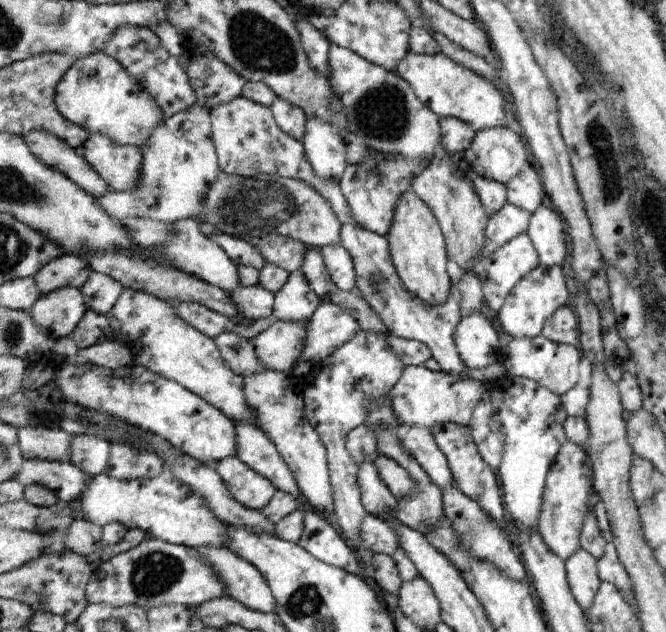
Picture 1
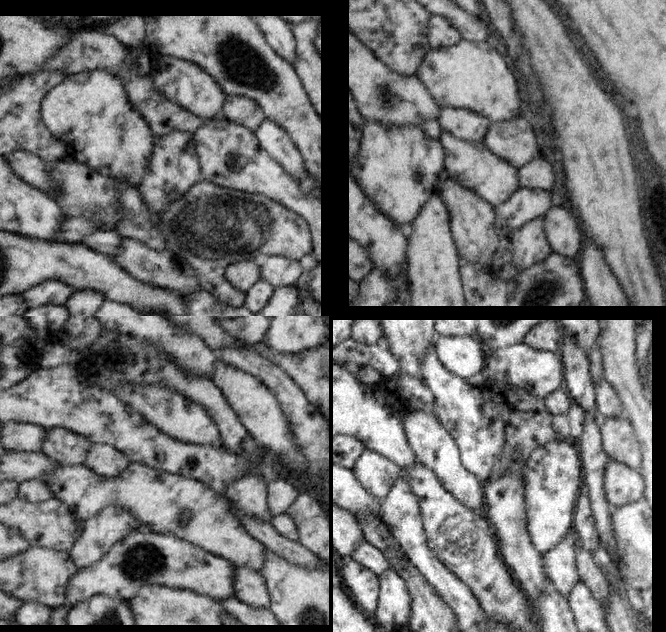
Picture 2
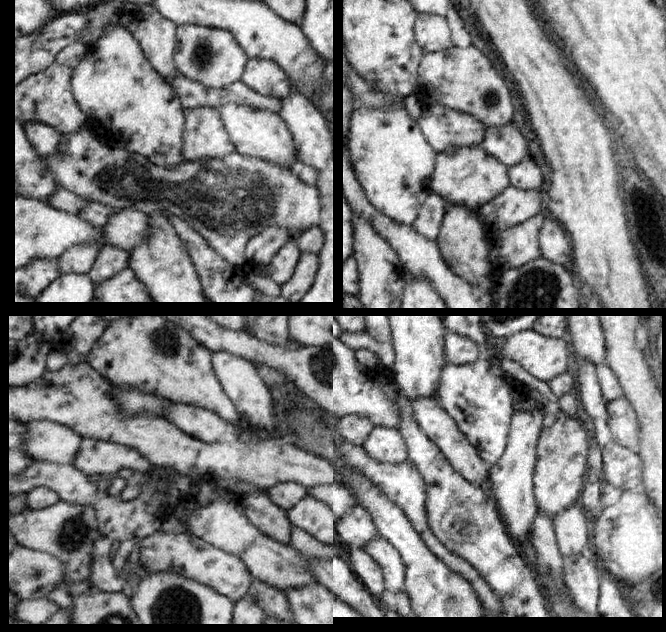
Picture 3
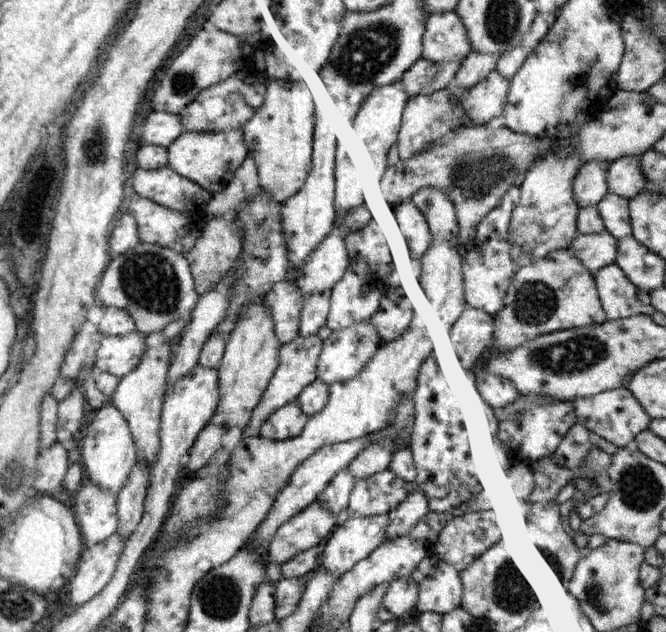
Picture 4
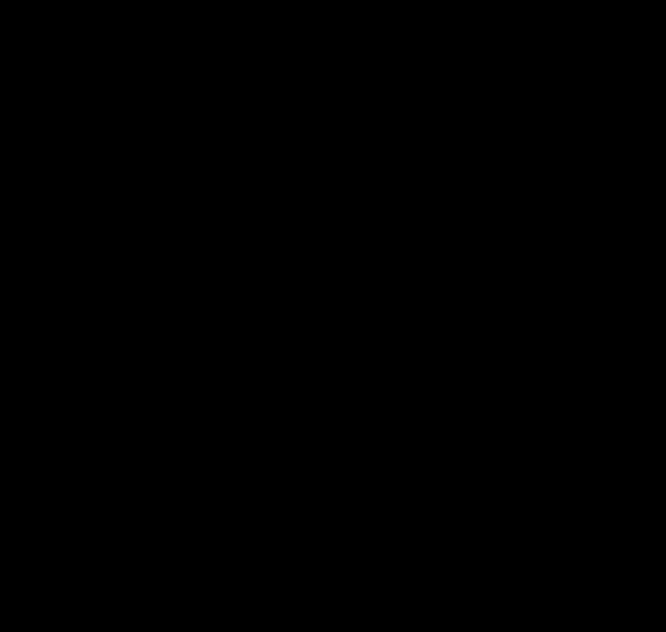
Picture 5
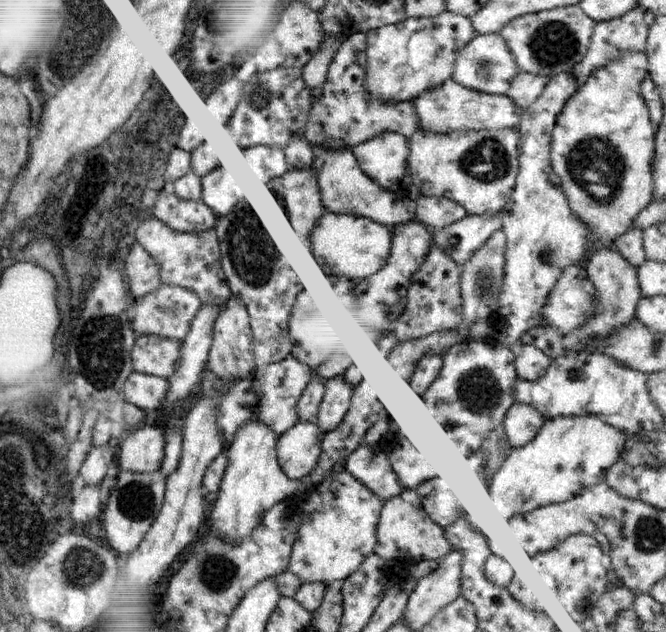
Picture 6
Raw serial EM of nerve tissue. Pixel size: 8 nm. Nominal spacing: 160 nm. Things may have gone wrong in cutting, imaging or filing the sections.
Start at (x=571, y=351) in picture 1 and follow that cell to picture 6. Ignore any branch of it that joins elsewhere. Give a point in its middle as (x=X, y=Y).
(x=147, y=392)

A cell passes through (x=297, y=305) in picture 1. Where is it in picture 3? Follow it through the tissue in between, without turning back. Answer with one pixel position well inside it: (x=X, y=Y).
(x=307, y=270)

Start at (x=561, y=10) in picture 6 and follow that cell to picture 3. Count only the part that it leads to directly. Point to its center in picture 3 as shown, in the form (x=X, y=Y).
(x=212, y=56)

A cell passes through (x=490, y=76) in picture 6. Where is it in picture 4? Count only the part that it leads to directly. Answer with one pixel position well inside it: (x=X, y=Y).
(x=442, y=41)

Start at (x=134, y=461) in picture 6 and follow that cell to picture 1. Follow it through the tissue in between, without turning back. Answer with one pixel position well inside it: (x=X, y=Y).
(x=569, y=483)

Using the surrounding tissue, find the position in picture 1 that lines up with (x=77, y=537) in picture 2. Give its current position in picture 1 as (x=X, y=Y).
(x=81, y=544)

